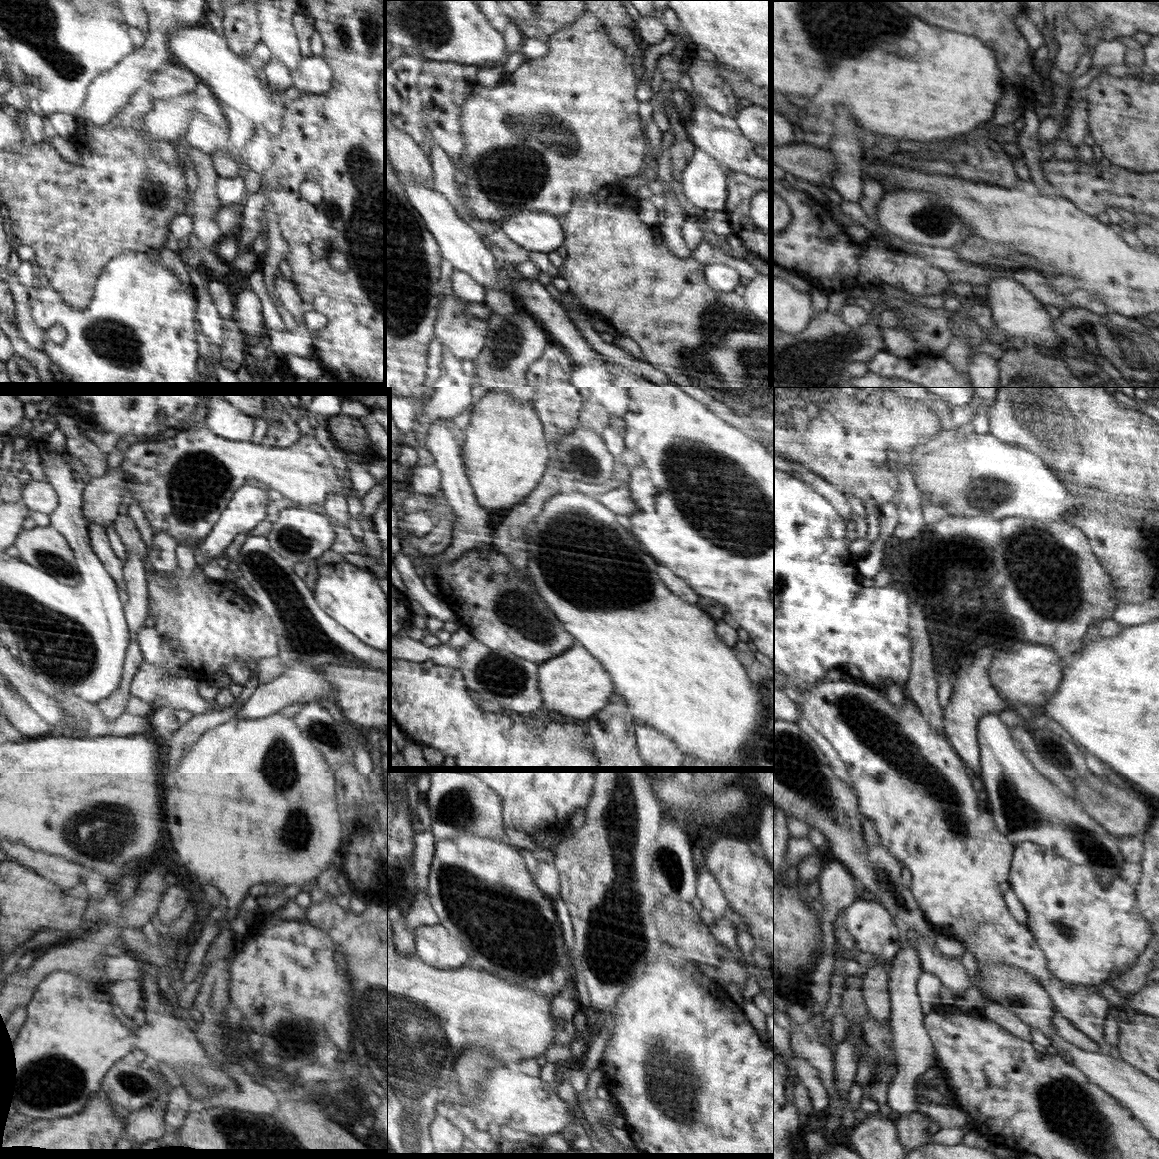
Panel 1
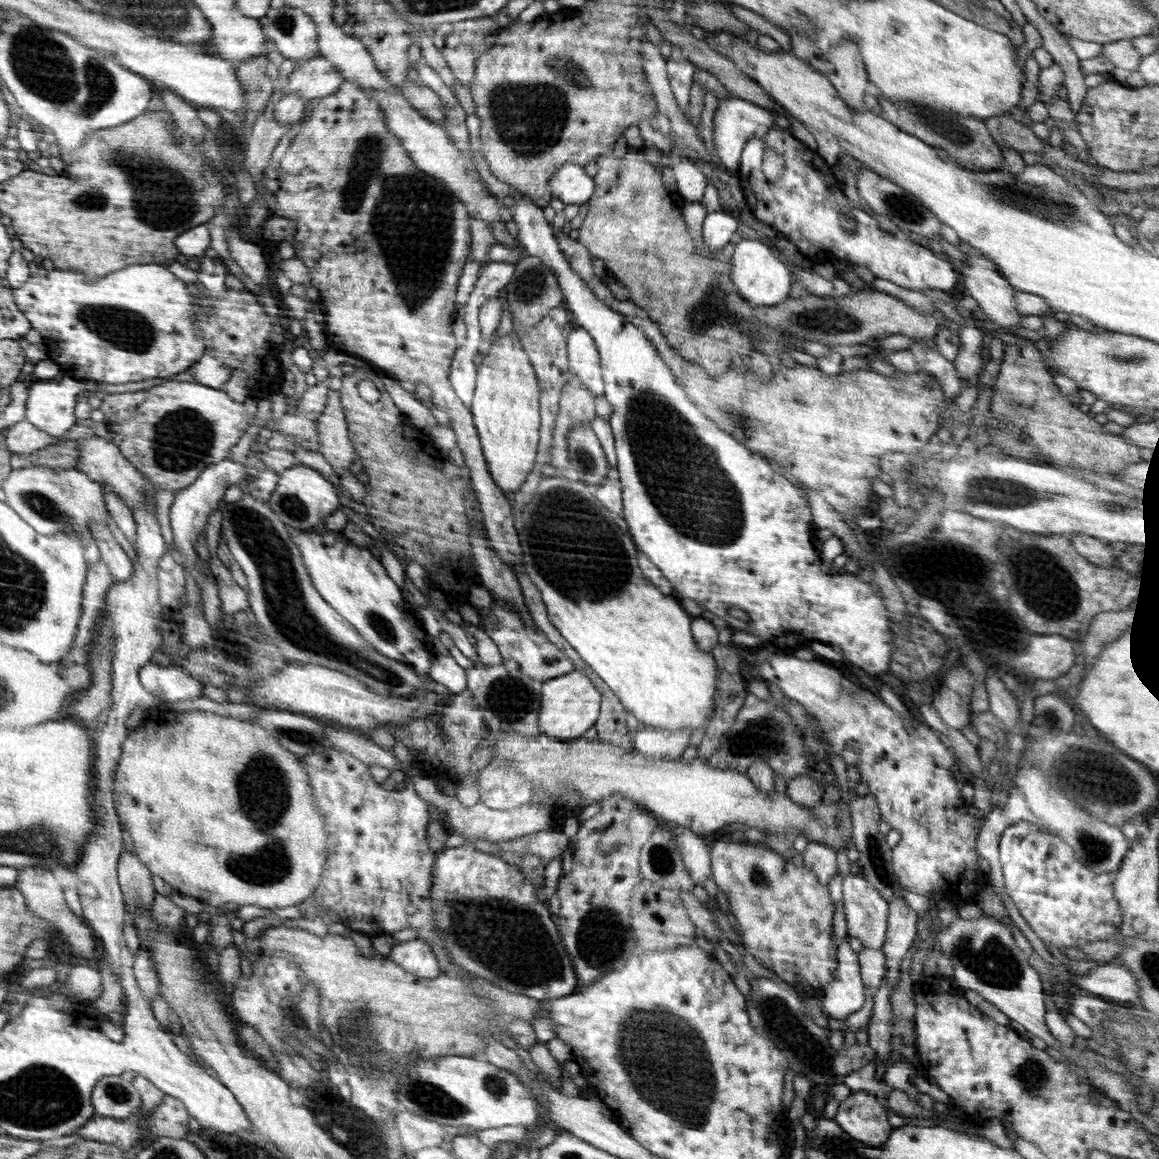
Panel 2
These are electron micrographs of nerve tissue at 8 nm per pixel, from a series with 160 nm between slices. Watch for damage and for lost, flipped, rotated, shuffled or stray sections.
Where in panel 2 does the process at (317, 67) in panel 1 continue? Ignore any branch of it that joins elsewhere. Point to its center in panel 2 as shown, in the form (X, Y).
(315, 78)

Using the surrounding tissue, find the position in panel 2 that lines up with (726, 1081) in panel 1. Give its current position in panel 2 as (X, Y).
(721, 1063)

